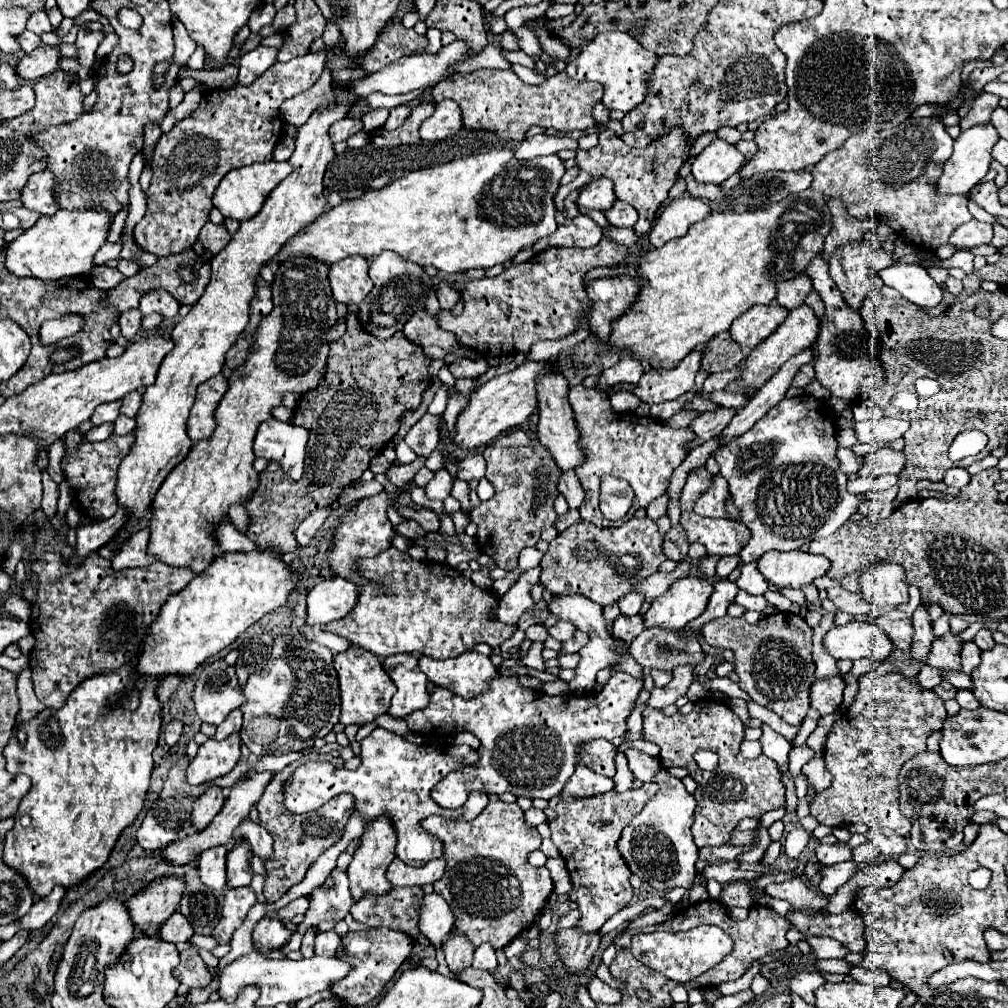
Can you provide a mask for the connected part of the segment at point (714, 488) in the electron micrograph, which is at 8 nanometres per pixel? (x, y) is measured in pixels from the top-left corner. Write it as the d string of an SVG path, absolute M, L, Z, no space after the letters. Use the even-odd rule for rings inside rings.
M721 474L713 476L711 486L699 496L699 500L695 502L693 512L699 516L707 516L707 518L725 518L725 500L727 500L727 490L729 486L725 484L725 478Z

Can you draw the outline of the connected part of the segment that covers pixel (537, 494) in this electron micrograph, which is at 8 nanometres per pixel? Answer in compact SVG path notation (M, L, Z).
M509 430L501 434L483 452L487 460L485 478L493 484L495 496L475 506L469 516L477 524L477 548L487 554L499 568L515 570L519 552L527 546L535 546L545 528L553 526L557 514L553 500L559 494L557 482L561 470L553 462L553 456L541 448L537 434L527 430Z

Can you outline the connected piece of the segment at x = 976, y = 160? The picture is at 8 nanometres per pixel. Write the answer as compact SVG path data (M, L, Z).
M991 122L977 124L973 128L963 130L953 144L953 156L943 166L943 174L937 184L937 190L945 192L945 194L967 194L973 188L973 184L983 180L983 176L987 174L991 160L993 160L991 150L997 144L997 140L999 140L999 132L995 130L995 126Z

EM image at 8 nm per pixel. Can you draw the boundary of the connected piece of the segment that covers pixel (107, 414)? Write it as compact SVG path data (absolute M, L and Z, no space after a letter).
M121 400L113 401L113 404L101 404L101 408L95 408L91 420L95 426L105 424L105 422L115 422L119 416L119 408L121 408Z

